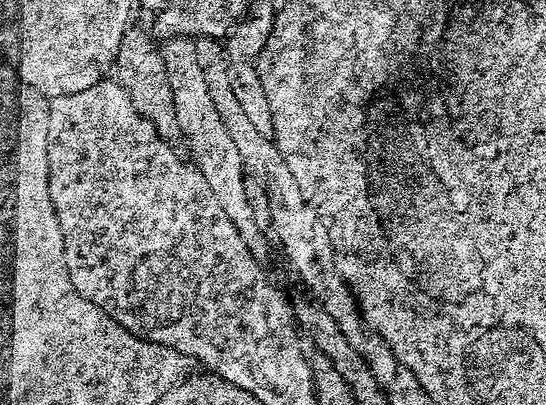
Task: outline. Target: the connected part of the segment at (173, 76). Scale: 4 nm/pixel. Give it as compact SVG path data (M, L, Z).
M166 39L163 43L163 54L165 72L175 101L177 125L183 139L185 135L186 141L189 142L189 151L193 154L192 162L212 184L219 205L223 205L223 213L227 213L231 225L239 229L239 237L243 237L243 245L247 245L251 257L255 257L262 265L268 264L271 239L255 225L246 194L247 168L239 157L239 149L235 149L235 141L231 141L231 133L227 133L227 128L223 125L223 117L219 117L219 112L215 109L215 101L211 101L211 92L207 89L207 80L203 77L193 39Z

